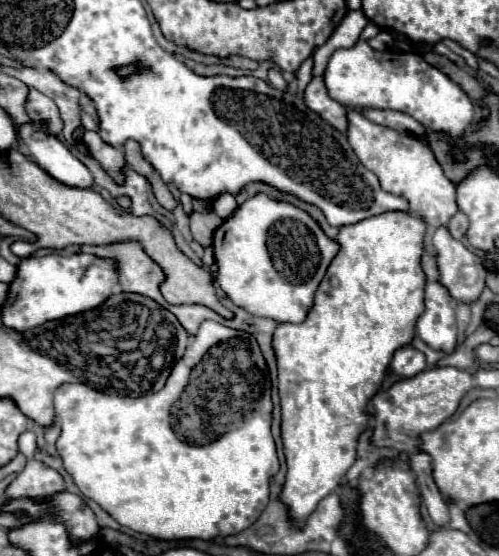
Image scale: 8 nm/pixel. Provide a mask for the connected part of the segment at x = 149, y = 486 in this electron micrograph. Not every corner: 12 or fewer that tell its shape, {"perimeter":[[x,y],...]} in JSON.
{"perimeter":[[205,320],[157,394],[61,384],[57,450],[85,498],[159,540],[249,528],[279,472],[271,396],[213,446],[171,404]]}

